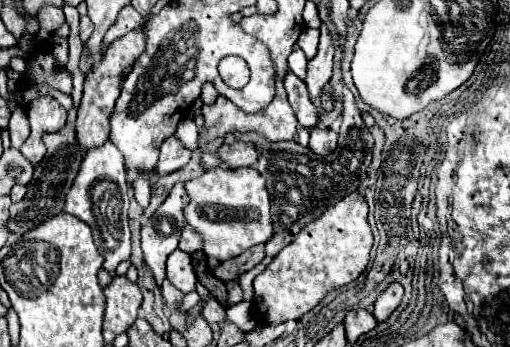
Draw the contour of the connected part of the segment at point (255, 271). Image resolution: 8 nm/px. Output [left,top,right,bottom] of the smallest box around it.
[239,257,273,301]

